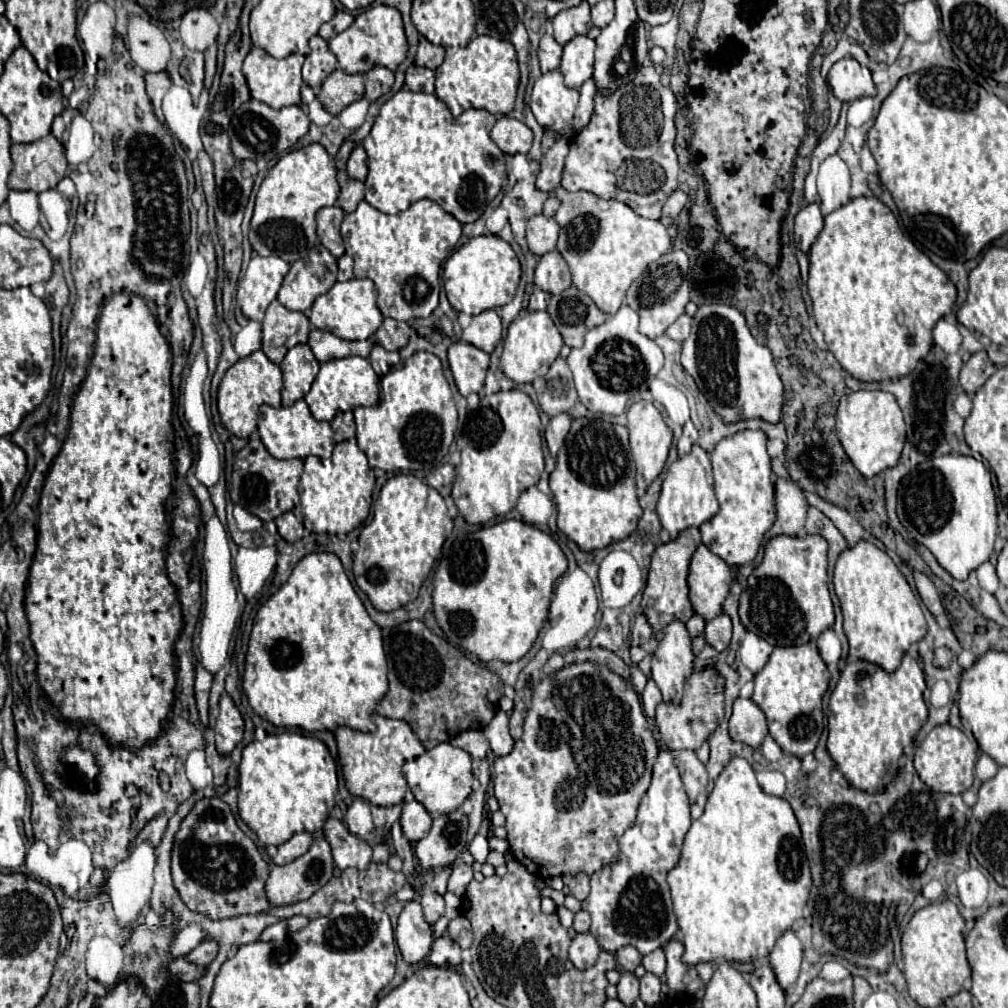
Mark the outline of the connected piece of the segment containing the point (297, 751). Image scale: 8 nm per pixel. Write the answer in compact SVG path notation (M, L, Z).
M283 732L267 736L263 742L253 740L243 748L243 760L239 764L239 816L265 846L281 846L297 832L317 832L323 828L329 815L342 820L344 815L341 809L335 806L334 800L337 789L335 760L331 758L327 746L317 738L297 732Z

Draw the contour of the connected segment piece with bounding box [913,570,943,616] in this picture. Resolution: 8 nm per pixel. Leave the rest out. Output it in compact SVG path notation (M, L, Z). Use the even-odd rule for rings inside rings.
M913 570L913 580L915 580L917 592L919 592L923 604L931 610L931 614L939 616L943 612L943 606L941 606L941 598L939 598L933 582L923 572L917 572L917 570Z

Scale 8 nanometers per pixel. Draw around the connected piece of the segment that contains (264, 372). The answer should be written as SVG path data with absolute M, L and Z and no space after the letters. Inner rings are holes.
M253 352L251 356L241 358L225 372L219 384L217 406L221 414L221 424L237 438L249 438L257 430L259 406L261 404L269 404L273 408L281 406L281 388L283 388L281 368L273 364L263 352Z

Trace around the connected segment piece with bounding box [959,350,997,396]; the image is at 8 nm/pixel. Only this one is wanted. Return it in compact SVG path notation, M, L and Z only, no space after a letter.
M981 350L981 352L971 354L969 362L963 364L959 382L961 382L963 390L965 390L969 396L973 396L995 370L997 370L997 366L987 358L987 352Z

